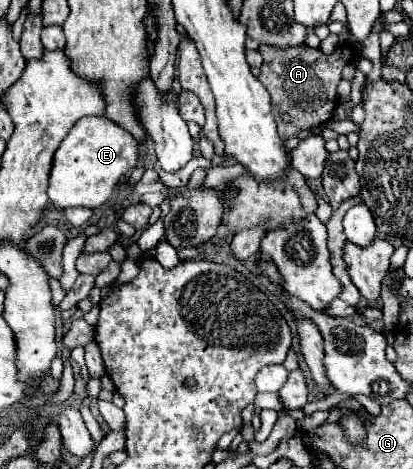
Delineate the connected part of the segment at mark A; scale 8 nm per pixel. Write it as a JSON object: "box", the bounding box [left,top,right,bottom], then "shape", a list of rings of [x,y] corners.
{"box":[258,44,354,140],"shape":[[[260,44],[258,50],[264,58],[258,80],[272,96],[272,114],[280,118],[282,112],[290,112],[292,116],[290,124],[284,124],[282,118],[278,120],[278,134],[282,140],[288,140],[300,130],[322,126],[334,118],[334,110],[338,106],[336,86],[342,80],[342,68],[354,58],[352,46],[342,44],[332,54],[324,54],[320,48],[310,48],[306,44],[288,48]]]}

